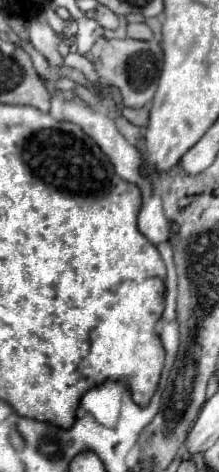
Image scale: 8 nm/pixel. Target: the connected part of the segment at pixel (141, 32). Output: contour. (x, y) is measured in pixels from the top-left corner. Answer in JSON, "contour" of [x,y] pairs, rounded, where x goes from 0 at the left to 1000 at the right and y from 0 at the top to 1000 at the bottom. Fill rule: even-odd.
{"contour":[[[589,51],[580,76],[616,81],[616,85],[699,85],[699,68],[680,64],[671,51]]]}

